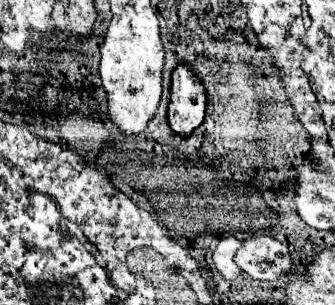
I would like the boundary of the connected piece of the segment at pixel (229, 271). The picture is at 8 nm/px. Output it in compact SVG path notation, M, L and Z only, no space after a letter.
M226 237L226 239L222 239L218 243L218 247L216 247L214 255L212 255L216 271L228 281L234 281L238 277L238 273L240 273L240 269L234 263L234 253L236 253L236 247L240 247L240 243L242 241L236 239L236 237Z

